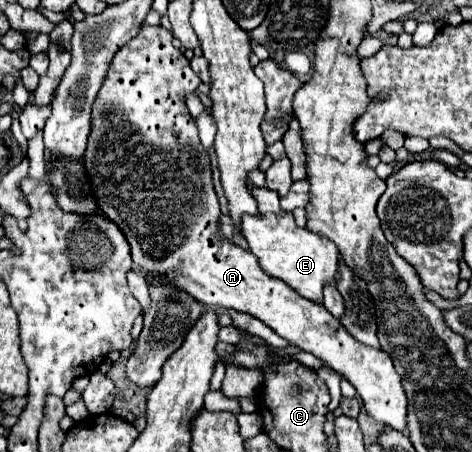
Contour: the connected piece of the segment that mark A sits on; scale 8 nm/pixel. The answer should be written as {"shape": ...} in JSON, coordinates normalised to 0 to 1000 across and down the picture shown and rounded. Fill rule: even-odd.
{"shape":[[[303,53],[294,75],[244,119],[210,212],[201,217],[197,301],[189,301],[176,367],[210,465],[252,500],[252,509],[278,540],[282,593],[307,615],[350,615],[375,642],[388,642],[405,659],[422,664],[422,673],[430,673],[434,681],[494,681],[502,690],[549,704],[612,761],[625,761],[646,779],[667,783],[697,814],[735,836],[765,876],[782,920],[790,920],[820,947],[867,960],[862,876],[854,867],[850,832],[837,823],[828,788],[807,770],[761,761],[761,752],[752,752],[727,726],[727,717],[718,717],[718,708],[693,690],[684,673],[642,664],[642,655],[617,646],[617,637],[608,637],[600,619],[566,611],[528,553],[464,527],[460,496],[468,465],[447,403],[443,345],[422,314],[417,279],[392,235],[392,212],[409,204],[422,181],[426,177],[405,155],[400,133],[383,119],[379,106],[367,102],[367,75],[345,58]]]}

